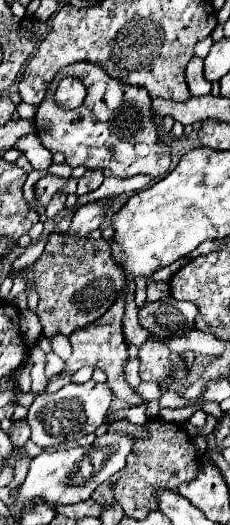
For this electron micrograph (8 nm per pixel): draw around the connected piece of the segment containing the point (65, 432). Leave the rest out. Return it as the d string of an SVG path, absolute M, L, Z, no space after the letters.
M93 380L85 384L67 384L55 394L41 394L29 406L29 414L27 414L27 422L31 426L31 440L37 446L47 448L93 434L105 422L111 400L113 400L113 392L109 390L109 386L97 384Z

